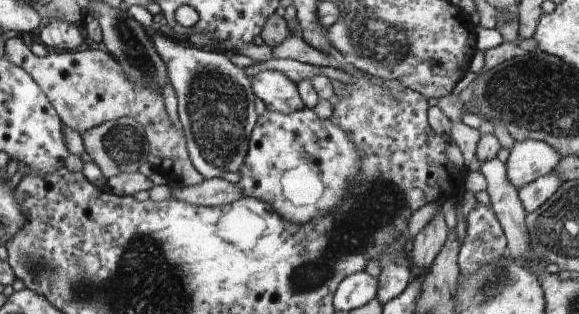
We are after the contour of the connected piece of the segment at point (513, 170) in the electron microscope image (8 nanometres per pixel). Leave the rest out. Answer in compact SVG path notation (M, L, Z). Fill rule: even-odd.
M525 140L515 142L504 164L509 181L520 190L538 177L551 173L560 159L560 153L549 144Z

